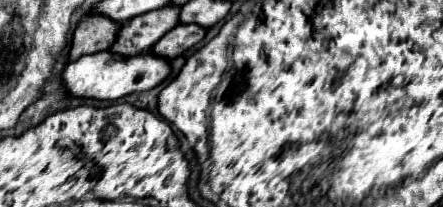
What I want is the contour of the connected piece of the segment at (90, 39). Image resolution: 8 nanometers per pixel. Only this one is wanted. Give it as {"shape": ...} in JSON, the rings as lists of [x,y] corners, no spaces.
{"shape":[[[85,16],[73,34],[69,60],[73,62],[83,54],[109,50],[117,40],[117,30],[121,30],[121,22],[115,22],[109,16]]]}

